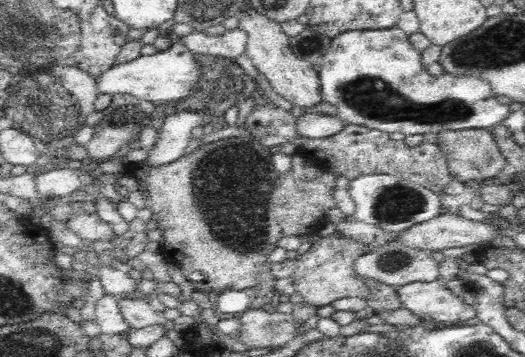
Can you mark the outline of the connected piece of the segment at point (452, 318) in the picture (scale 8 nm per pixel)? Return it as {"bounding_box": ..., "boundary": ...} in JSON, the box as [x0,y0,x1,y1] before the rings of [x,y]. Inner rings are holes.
{"bounding_box":[397,278,477,324],"boundary":[[[440,278],[430,283],[406,284],[397,291],[405,308],[425,324],[464,324],[477,316],[474,307],[452,294]]]}

